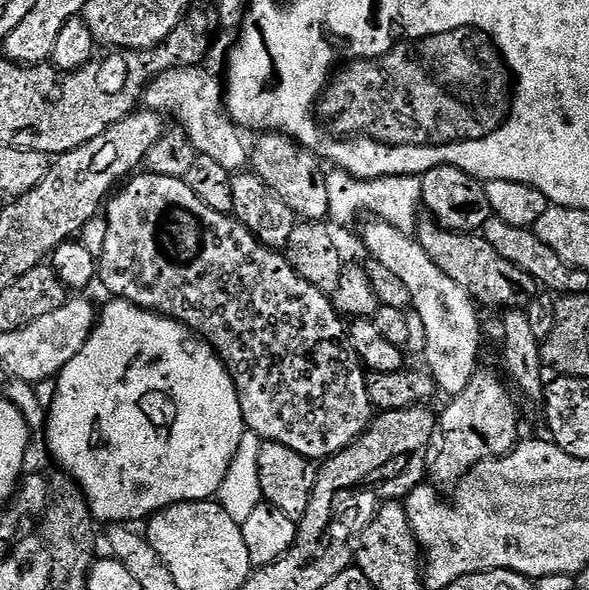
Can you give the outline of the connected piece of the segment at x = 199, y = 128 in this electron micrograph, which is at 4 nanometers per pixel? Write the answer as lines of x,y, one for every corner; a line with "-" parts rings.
186,66
163,72
146,87
141,100
146,109
155,113
175,114
198,155
212,157
232,174
248,165
249,148
243,142
238,123
232,120
227,110
222,81
218,81
206,67

